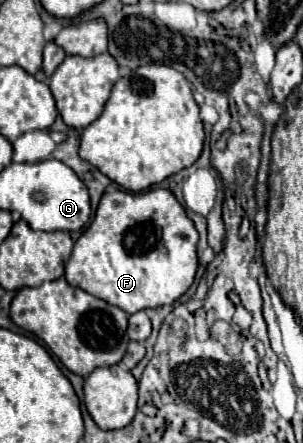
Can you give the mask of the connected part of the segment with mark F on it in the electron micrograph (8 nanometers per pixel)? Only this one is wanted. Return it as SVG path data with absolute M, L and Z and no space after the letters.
M109 189L99 201L97 213L89 229L77 239L73 253L65 265L65 279L71 287L79 287L93 297L117 305L125 313L155 309L175 303L195 281L197 273L197 231L175 195L167 189L151 189L143 193L129 193L123 189Z

